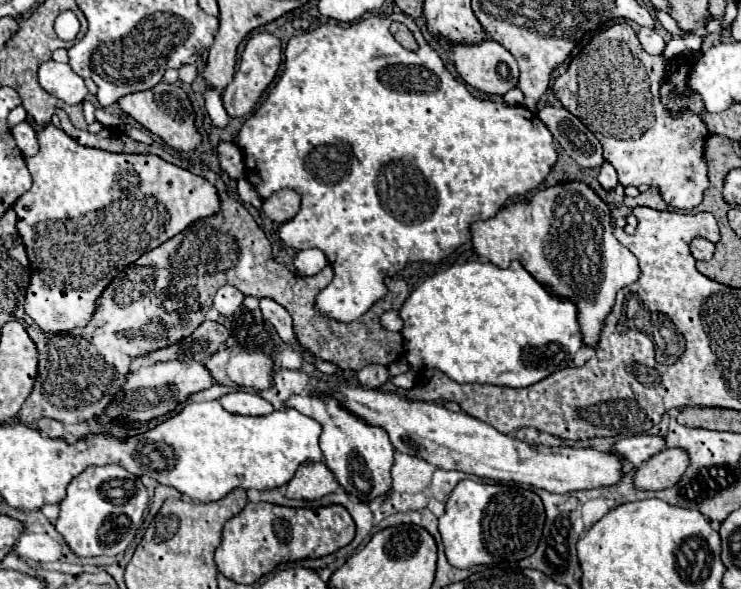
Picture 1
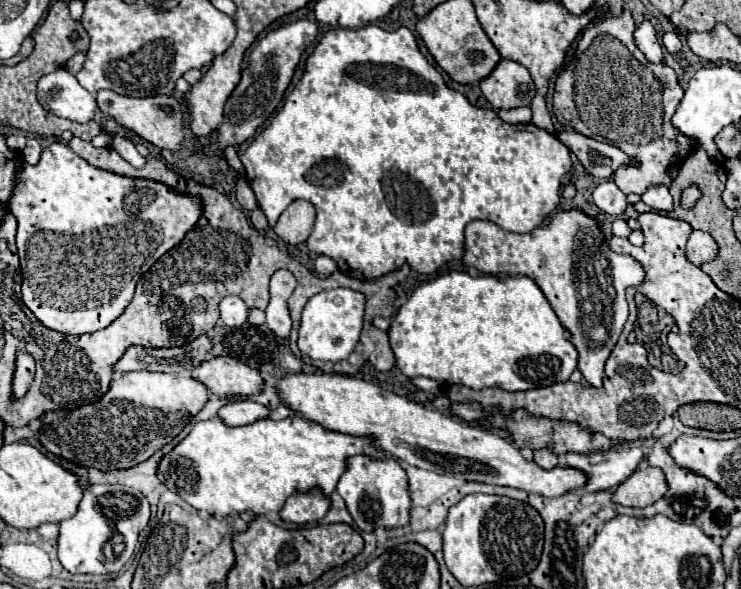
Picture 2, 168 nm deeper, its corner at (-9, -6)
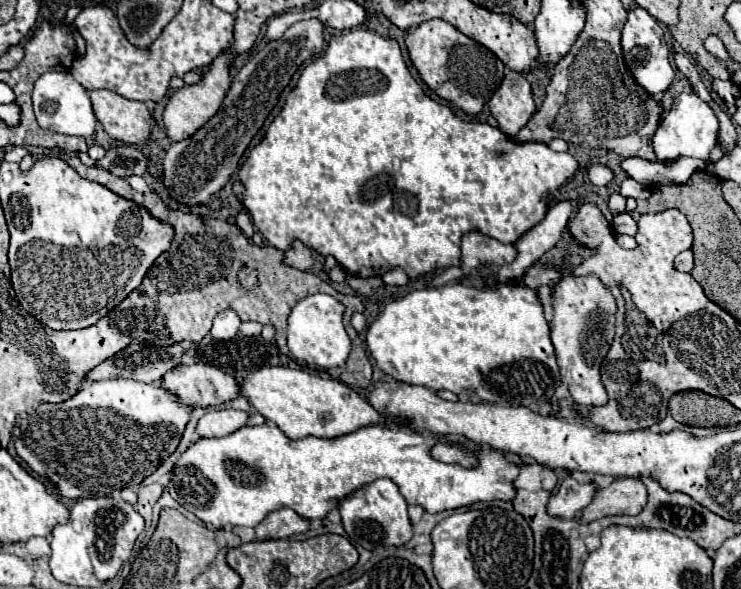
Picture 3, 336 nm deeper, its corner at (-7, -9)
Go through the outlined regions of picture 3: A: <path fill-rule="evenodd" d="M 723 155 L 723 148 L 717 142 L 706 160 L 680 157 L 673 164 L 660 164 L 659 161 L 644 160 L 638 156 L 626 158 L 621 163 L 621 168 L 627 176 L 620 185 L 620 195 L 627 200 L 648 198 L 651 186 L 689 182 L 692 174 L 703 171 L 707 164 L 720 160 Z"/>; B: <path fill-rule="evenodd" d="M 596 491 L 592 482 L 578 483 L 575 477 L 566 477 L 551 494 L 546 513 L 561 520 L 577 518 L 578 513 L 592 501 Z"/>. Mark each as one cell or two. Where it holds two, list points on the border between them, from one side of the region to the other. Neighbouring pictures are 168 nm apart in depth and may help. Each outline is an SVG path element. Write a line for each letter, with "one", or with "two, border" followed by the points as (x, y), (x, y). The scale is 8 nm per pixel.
A: two, border (627, 176), (629, 175), (641, 184), (649, 187)
B: one

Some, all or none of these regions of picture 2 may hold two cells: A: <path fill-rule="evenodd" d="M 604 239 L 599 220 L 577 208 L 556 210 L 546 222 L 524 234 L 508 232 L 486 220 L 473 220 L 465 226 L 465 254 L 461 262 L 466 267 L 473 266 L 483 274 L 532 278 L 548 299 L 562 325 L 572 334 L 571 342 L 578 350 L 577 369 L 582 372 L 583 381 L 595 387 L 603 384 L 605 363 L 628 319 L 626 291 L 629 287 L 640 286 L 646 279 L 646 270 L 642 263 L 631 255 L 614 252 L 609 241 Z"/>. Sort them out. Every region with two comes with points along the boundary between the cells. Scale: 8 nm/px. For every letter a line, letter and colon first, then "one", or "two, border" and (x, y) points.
A: one

